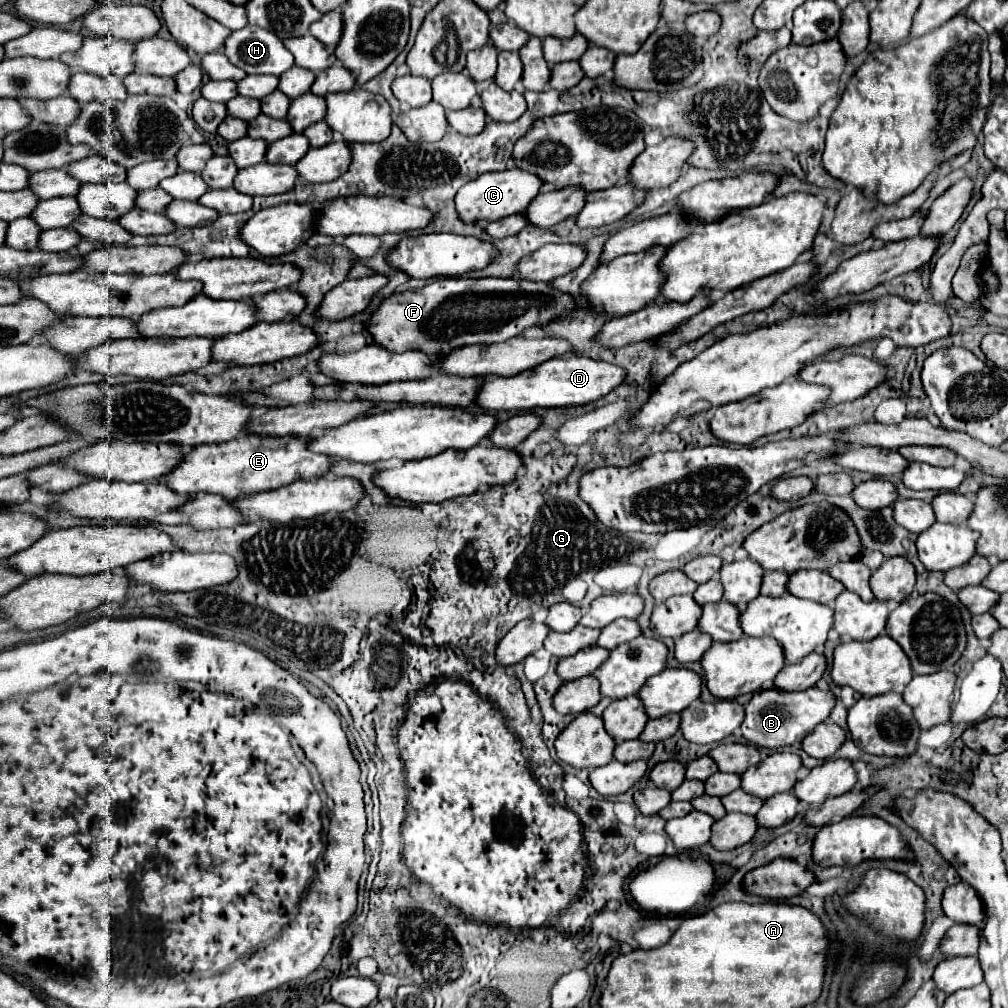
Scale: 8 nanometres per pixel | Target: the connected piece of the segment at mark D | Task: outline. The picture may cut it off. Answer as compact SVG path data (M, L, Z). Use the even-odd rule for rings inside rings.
M550 358L536 366L534 370L526 370L514 378L486 378L476 392L474 404L482 410L498 412L498 410L532 410L532 408L556 408L556 406L578 406L604 398L612 388L624 382L624 370L614 364L596 362L592 358Z

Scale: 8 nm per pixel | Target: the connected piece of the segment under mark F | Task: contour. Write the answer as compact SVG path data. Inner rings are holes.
M438 278L420 290L394 292L364 322L374 344L390 352L420 350L448 354L468 344L496 344L518 336L528 326L544 326L570 312L574 300L546 282L518 278Z

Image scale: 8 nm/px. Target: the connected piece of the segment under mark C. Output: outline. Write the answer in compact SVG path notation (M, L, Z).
M516 168L504 170L504 172L490 172L490 174L482 174L476 180L464 184L458 190L454 202L456 202L458 216L464 224L492 222L492 220L500 220L510 214L522 214L528 208L528 204L536 198L540 186L542 186L542 180L538 176L516 170Z

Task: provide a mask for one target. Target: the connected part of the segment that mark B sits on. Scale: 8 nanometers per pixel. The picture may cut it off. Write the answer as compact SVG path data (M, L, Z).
M808 688L802 692L784 692L784 690L762 690L752 696L746 706L746 720L742 722L742 736L764 748L782 748L806 738L820 722L824 722L834 708L834 694L818 688Z

